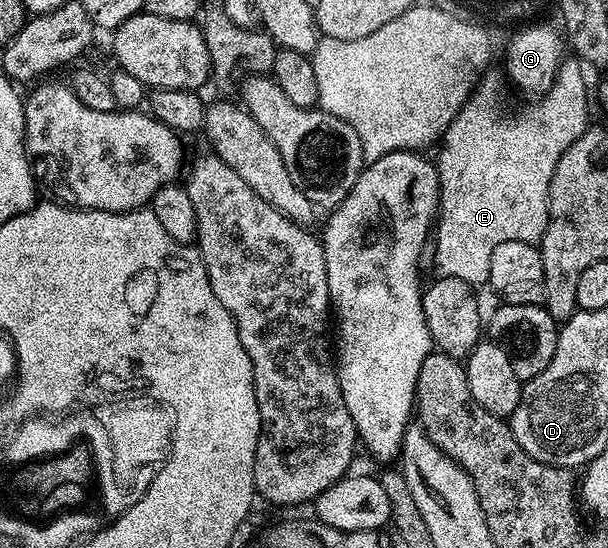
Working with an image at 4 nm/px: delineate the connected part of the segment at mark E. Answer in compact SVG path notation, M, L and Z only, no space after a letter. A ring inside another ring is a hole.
M578 59L563 60L558 67L558 73L554 77L552 87L546 93L541 94L540 99L535 105L530 105L523 111L519 117L505 117L502 109L498 106L498 89L489 79L483 80L481 84L475 88L470 94L470 100L466 102L466 106L456 115L456 119L452 121L445 133L440 138L440 146L442 150L436 156L436 164L438 166L438 187L440 190L440 216L436 221L436 237L438 233L438 242L434 245L434 261L438 264L438 273L443 277L459 277L464 279L472 286L481 286L480 283L489 282L490 264L492 263L492 251L496 251L496 247L500 247L500 243L507 241L523 241L529 245L537 246L542 240L544 231L548 227L548 219L550 218L550 180L556 171L556 163L560 159L560 155L564 155L564 151L568 151L568 147L572 147L572 143L576 143L576 139L580 139L580 135L584 135L590 121L590 97L586 94L586 77L582 74L584 68L583 62Z

